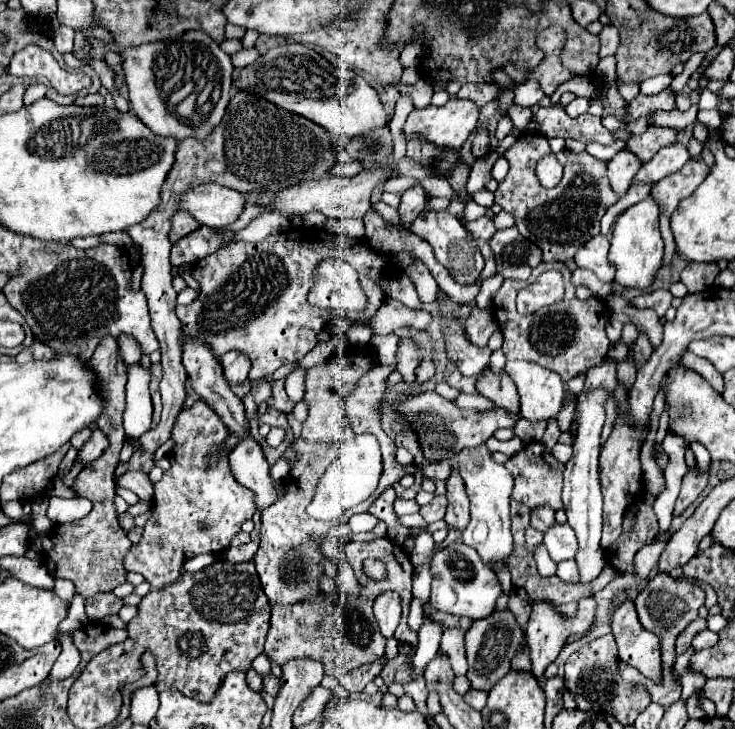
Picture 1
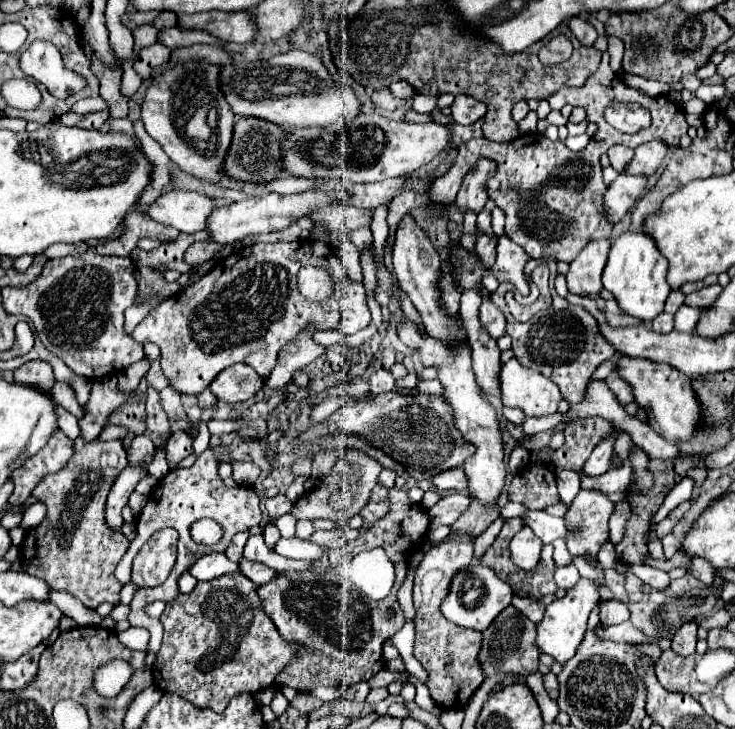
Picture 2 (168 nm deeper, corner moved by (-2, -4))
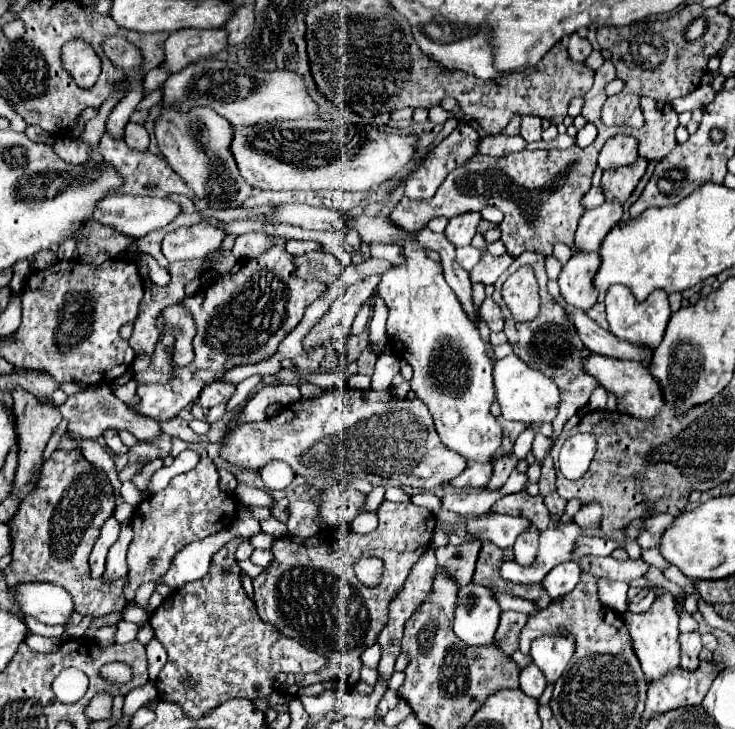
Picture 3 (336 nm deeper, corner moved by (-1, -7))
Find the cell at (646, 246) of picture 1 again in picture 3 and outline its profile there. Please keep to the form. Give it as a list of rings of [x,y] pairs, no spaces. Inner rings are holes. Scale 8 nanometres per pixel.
[[[614,284],[608,288],[604,296],[606,304],[606,318],[610,324],[610,332],[616,334],[622,340],[628,340],[632,344],[642,344],[656,348],[664,336],[666,324],[670,320],[670,306],[668,306],[668,294],[664,290],[652,292],[644,302],[638,302],[634,294],[624,284]]]

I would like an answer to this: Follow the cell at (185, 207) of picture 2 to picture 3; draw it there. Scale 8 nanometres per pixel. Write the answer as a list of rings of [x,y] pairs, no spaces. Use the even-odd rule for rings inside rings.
[[[112,194],[100,200],[100,206],[94,212],[94,220],[114,226],[116,230],[124,232],[126,236],[142,238],[148,232],[168,226],[178,214],[182,214],[182,206],[170,198],[152,198],[152,196],[128,196],[128,194]]]

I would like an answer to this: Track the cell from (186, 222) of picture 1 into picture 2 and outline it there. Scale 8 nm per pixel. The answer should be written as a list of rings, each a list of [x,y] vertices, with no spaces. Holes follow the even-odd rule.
[[[135,209],[125,217],[123,225],[125,225],[123,235],[111,243],[111,247],[115,247],[113,255],[129,255],[131,249],[137,247],[137,241],[143,239],[143,237],[161,239],[161,241],[173,241],[179,235],[177,229],[159,225],[155,221],[149,221],[147,217],[141,217],[141,213],[137,213]]]

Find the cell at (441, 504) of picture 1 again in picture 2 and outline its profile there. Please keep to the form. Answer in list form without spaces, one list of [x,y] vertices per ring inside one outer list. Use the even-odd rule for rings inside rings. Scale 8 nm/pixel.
[[[451,493],[441,497],[441,501],[429,509],[429,519],[431,523],[443,523],[443,525],[451,525],[457,521],[457,517],[461,517],[461,513],[465,513],[465,509],[469,507],[469,495],[467,493]]]

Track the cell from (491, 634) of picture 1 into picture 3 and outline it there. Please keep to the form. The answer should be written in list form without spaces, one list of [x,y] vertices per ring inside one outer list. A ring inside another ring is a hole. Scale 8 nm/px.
[[[502,612],[500,614],[500,626],[496,630],[496,646],[506,654],[512,656],[512,652],[518,650],[518,636],[522,628],[526,626],[528,616],[520,612]]]

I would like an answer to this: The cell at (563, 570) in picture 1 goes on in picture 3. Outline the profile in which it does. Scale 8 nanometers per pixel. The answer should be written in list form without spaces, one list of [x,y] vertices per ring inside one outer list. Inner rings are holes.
[[[574,560],[558,564],[548,572],[548,576],[542,580],[544,590],[550,594],[550,598],[558,598],[562,594],[568,594],[576,588],[580,580],[580,568]]]

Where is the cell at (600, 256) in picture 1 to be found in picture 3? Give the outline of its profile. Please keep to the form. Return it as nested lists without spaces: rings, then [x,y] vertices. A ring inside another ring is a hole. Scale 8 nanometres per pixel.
[[[574,252],[572,258],[564,264],[558,286],[562,298],[576,308],[592,308],[598,300],[598,288],[594,286],[594,276],[600,268],[598,252]]]

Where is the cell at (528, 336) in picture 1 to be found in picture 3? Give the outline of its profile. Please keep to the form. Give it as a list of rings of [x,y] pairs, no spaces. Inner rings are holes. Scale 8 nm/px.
[[[524,252],[524,254],[522,254],[520,258],[516,258],[516,262],[504,272],[504,276],[494,284],[496,290],[494,290],[492,298],[494,298],[494,302],[502,308],[504,322],[506,322],[504,334],[508,336],[508,342],[512,344],[514,354],[516,354],[520,360],[524,360],[530,368],[540,370],[544,376],[552,378],[552,380],[556,382],[556,386],[560,388],[560,408],[558,408],[558,416],[556,416],[554,422],[552,422],[552,426],[554,426],[554,436],[558,436],[558,434],[562,432],[562,426],[564,426],[574,414],[578,414],[578,412],[586,406],[592,390],[598,386],[598,380],[584,370],[584,360],[586,360],[592,352],[582,344],[582,340],[580,340],[580,336],[578,336],[578,330],[576,330],[574,322],[568,318],[566,310],[548,294],[548,288],[546,288],[546,284],[548,284],[548,274],[546,274],[544,262],[546,262],[546,256],[544,256],[544,254]],[[520,264],[530,264],[530,266],[534,268],[536,278],[538,278],[538,284],[540,284],[542,306],[540,306],[538,318],[534,318],[532,322],[516,322],[516,320],[512,318],[510,310],[506,308],[506,304],[504,304],[504,300],[502,300],[502,294],[500,294],[500,288],[502,288],[504,280],[510,276],[510,272],[518,270]]]

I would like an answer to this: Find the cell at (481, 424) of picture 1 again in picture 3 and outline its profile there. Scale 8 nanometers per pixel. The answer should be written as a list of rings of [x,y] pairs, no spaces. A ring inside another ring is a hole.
[[[348,386],[328,388],[318,398],[292,402],[290,406],[284,406],[282,412],[276,414],[274,418],[266,418],[262,422],[240,424],[238,428],[226,434],[224,446],[222,446],[222,458],[246,470],[262,470],[266,462],[282,460],[292,466],[294,474],[302,474],[308,478],[322,476],[322,478],[340,480],[340,476],[370,472],[370,474],[392,478],[404,486],[420,488],[424,492],[434,490],[442,484],[448,484],[458,474],[462,474],[462,470],[468,466],[464,456],[446,448],[440,442],[440,436],[432,422],[432,414],[428,412],[428,406],[422,400],[418,398],[396,400],[388,392],[354,390]]]

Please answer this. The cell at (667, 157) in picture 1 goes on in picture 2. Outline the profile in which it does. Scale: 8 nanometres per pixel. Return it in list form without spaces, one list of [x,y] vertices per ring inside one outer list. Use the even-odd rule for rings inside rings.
[[[619,175],[605,191],[603,205],[605,205],[605,221],[615,225],[621,217],[635,205],[635,201],[643,195],[647,185],[647,177],[637,175]]]

